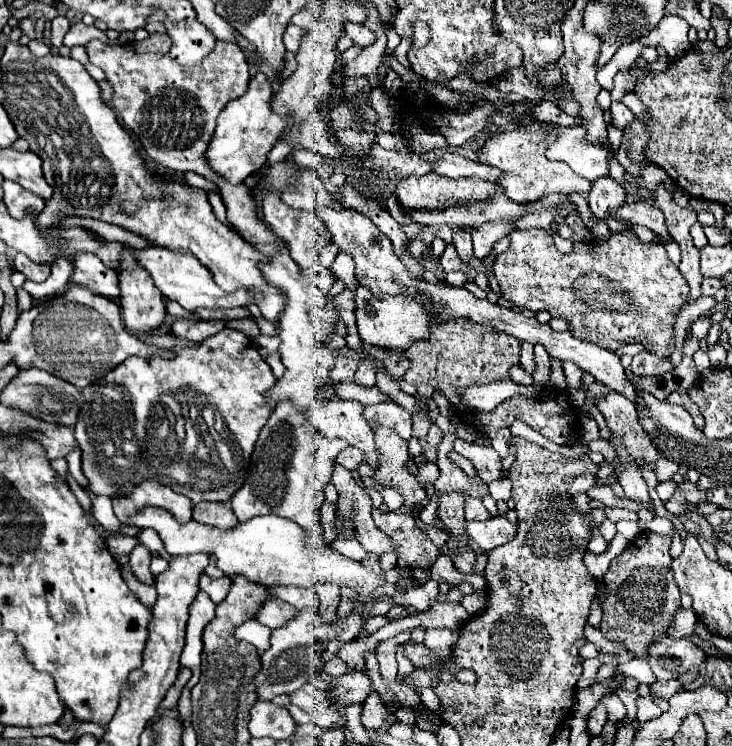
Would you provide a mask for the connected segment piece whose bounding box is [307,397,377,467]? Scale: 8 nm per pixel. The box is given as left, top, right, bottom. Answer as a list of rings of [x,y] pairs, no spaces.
[[[331,399],[329,403],[313,403],[307,409],[309,421],[329,439],[343,439],[351,447],[365,453],[365,463],[377,467],[377,451],[371,425],[363,417],[363,405],[359,401]]]

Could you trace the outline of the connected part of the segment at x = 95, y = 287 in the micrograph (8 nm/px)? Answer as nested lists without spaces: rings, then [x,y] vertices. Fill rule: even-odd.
[[[91,253],[77,255],[73,261],[73,275],[71,283],[79,287],[87,287],[93,293],[119,299],[119,277],[113,269],[103,265],[103,261]]]

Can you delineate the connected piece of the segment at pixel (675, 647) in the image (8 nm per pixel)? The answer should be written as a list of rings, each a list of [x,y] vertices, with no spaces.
[[[657,639],[655,645],[649,649],[649,657],[669,657],[669,659],[679,659],[683,663],[693,663],[699,665],[701,661],[707,659],[707,655],[689,639]]]

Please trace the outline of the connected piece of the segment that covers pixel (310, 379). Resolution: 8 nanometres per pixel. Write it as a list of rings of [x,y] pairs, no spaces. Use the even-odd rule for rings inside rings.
[[[281,249],[281,253],[271,257],[269,263],[261,267],[261,271],[269,283],[283,289],[283,293],[287,295],[287,305],[279,319],[279,337],[281,337],[279,353],[287,371],[281,377],[281,381],[277,381],[273,389],[269,389],[269,397],[275,403],[293,401],[295,409],[305,411],[315,401],[317,389],[327,385],[327,373],[333,369],[335,363],[335,355],[329,347],[325,347],[325,339],[327,335],[333,333],[333,323],[337,319],[337,313],[327,303],[327,297],[321,293],[321,289],[301,273],[297,263],[289,255],[289,249]]]

